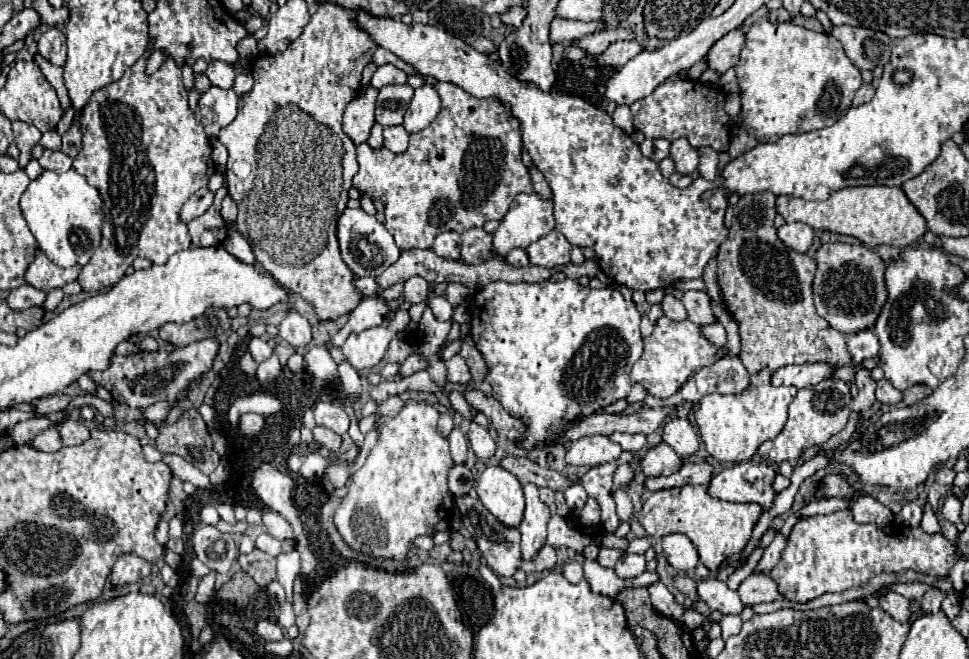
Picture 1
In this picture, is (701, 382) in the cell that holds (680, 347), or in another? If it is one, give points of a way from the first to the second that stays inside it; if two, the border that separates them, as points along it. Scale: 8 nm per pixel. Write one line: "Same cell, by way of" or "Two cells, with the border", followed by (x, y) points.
Two cells, with the border (648, 395), (662, 399), (672, 396), (680, 390), (680, 387), (692, 375), (699, 372), (701, 368), (714, 364), (719, 359)

